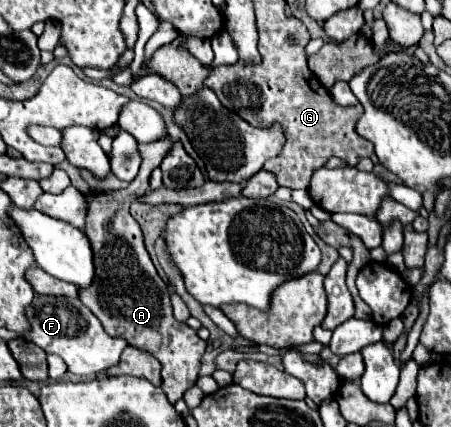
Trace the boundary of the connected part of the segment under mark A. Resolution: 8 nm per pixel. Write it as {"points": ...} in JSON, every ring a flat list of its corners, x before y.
{"points":[[170,136,156,142,138,144,142,164,136,180,130,182,126,190,106,192,108,206,90,206,84,234,88,234,90,246,94,250,96,276,92,286,88,286,86,290,78,288,78,298,92,310,92,314,102,322,104,330,110,336,126,338,130,346,142,352,150,352,162,364,161,388,166,392,168,402,176,404,184,396,184,392,196,384,206,342,198,338,196,330,188,328,172,316,168,286,154,270,154,264,144,248,142,230,128,212,130,202,136,198,136,194,146,194,150,174,154,168,160,166,162,158,170,152,170,146]]}

